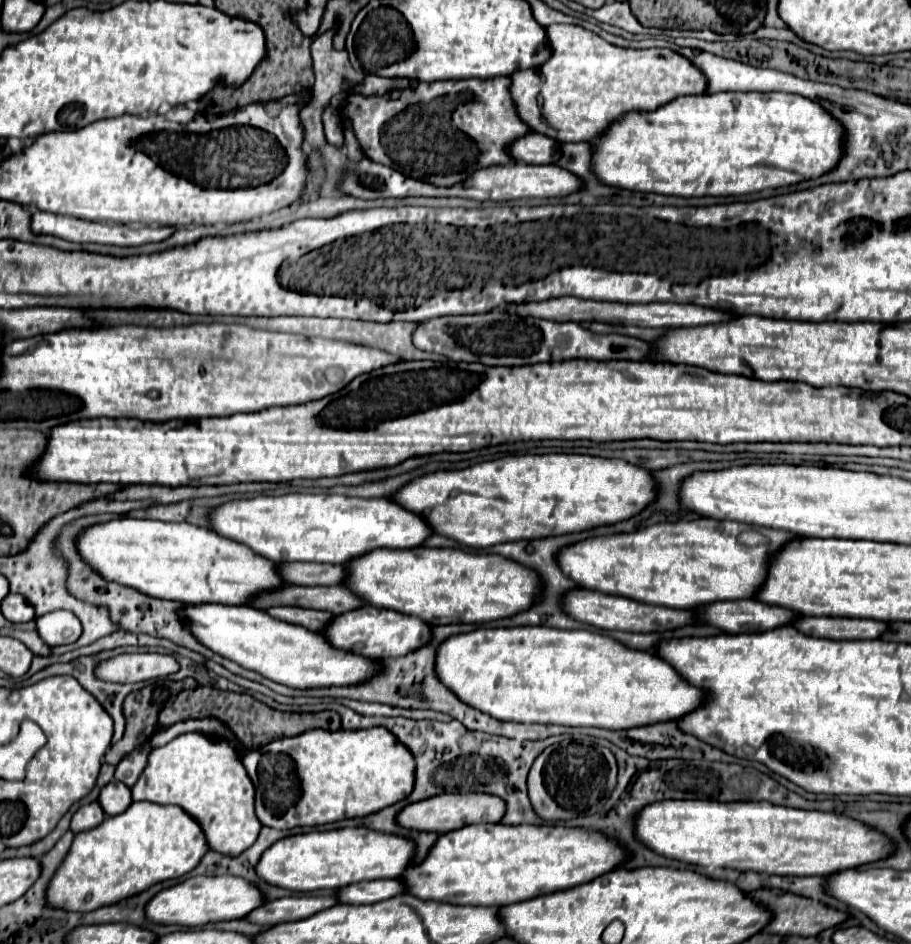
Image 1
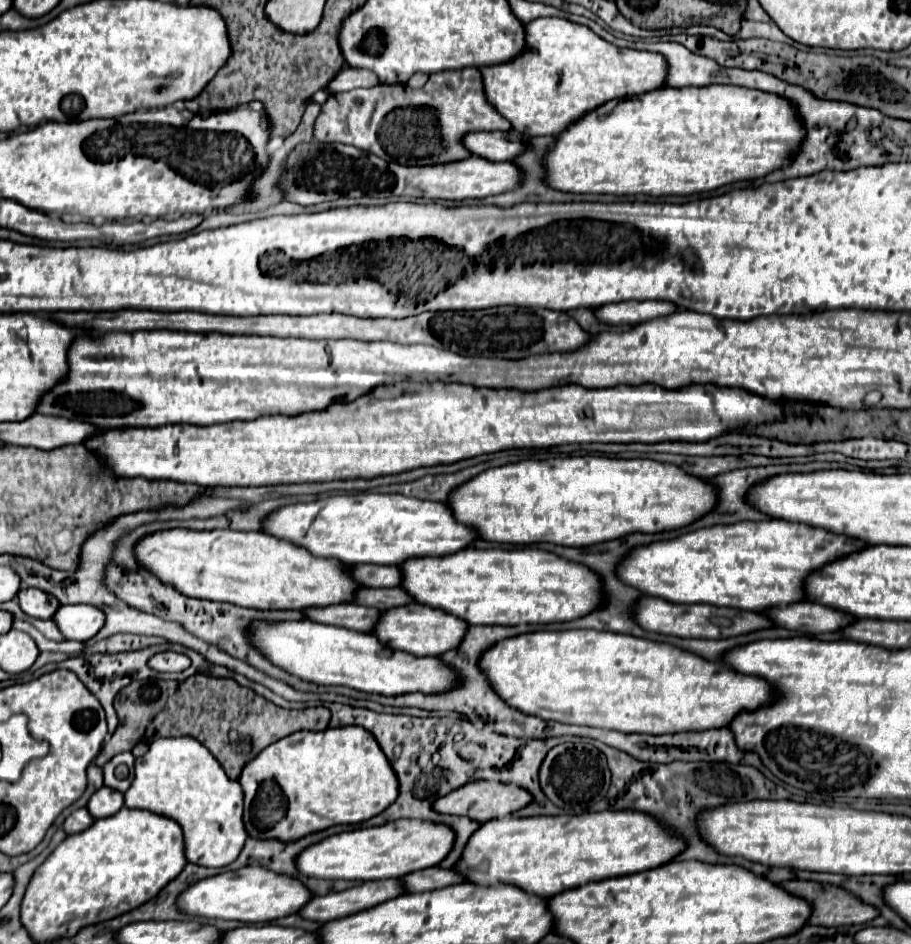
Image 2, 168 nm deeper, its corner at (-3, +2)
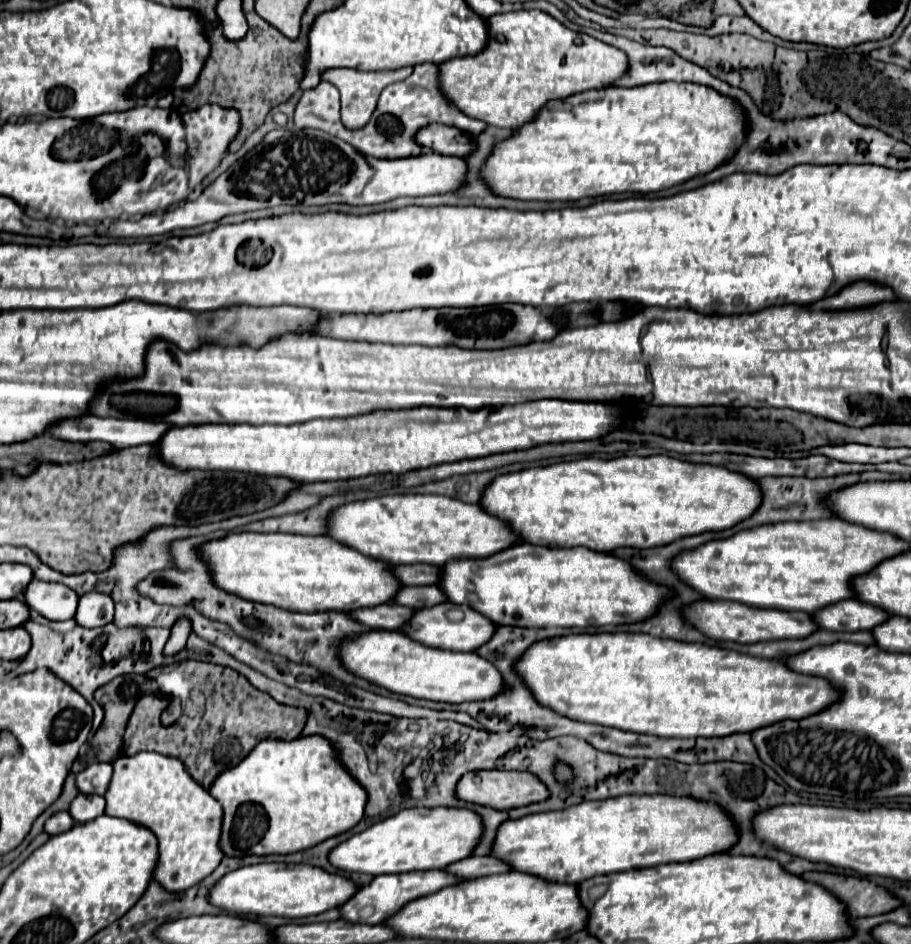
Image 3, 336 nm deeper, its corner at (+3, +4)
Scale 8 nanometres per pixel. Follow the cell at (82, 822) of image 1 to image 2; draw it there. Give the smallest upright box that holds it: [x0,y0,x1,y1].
[63,809,93,835]

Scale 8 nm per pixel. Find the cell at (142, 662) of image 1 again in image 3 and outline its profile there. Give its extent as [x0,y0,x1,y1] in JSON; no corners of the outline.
[163,621,189,657]

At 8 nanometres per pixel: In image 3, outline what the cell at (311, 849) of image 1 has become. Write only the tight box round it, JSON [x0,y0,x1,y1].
[329,809,481,875]

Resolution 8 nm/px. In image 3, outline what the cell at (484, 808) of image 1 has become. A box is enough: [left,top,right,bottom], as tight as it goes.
[455,771,549,811]

